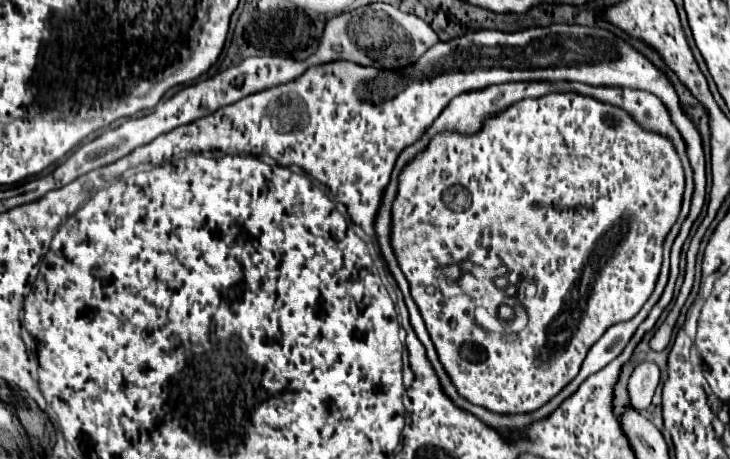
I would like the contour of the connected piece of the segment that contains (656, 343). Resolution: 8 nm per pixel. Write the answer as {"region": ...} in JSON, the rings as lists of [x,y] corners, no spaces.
{"region":[[[682,298],[676,302],[676,306],[670,310],[668,318],[662,322],[662,326],[656,330],[654,338],[650,340],[650,346],[652,346],[652,350],[656,350],[656,352],[662,352],[662,350],[668,346],[668,342],[670,342],[670,338],[672,338],[674,324],[676,324],[676,318],[678,318],[678,312],[680,312],[680,306],[682,306]]]}

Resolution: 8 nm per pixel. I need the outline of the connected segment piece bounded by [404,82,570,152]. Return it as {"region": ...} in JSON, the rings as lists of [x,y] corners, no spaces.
{"region":[[[508,82],[508,84],[498,84],[498,86],[486,86],[486,88],[474,90],[474,92],[464,92],[460,96],[456,96],[444,108],[444,112],[422,134],[422,138],[418,138],[412,146],[408,146],[404,150],[418,150],[420,152],[420,148],[424,148],[424,144],[428,144],[430,136],[436,132],[442,132],[444,128],[456,128],[456,132],[476,132],[476,128],[480,128],[480,120],[484,120],[484,116],[490,116],[490,112],[498,112],[500,108],[506,108],[518,100],[524,100],[524,98],[540,98],[544,94],[558,92],[558,90],[570,90],[570,88],[554,88],[552,82]]]}

